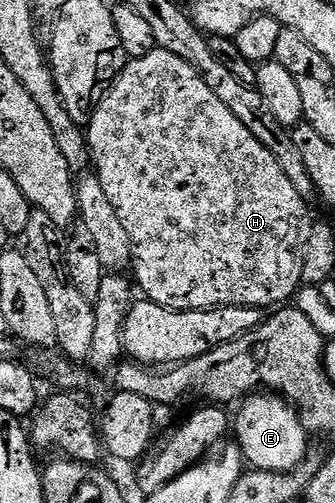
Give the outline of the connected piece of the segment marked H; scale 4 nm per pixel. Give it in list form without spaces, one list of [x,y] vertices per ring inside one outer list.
[[[158,48],[149,52],[149,56],[130,59],[95,109],[93,120],[85,127],[85,133],[94,167],[99,168],[97,177],[109,195],[113,208],[117,208],[117,216],[121,216],[125,232],[129,232],[130,269],[135,270],[134,281],[140,291],[143,289],[142,297],[146,301],[156,302],[170,310],[216,310],[218,306],[275,308],[290,303],[287,301],[296,297],[297,291],[303,286],[303,253],[313,225],[311,210],[307,207],[308,199],[297,188],[293,188],[293,180],[285,176],[273,152],[261,144],[251,129],[241,124],[241,120],[237,120],[237,116],[233,116],[233,112],[229,112],[229,108],[213,94],[197,68],[180,56]]]

